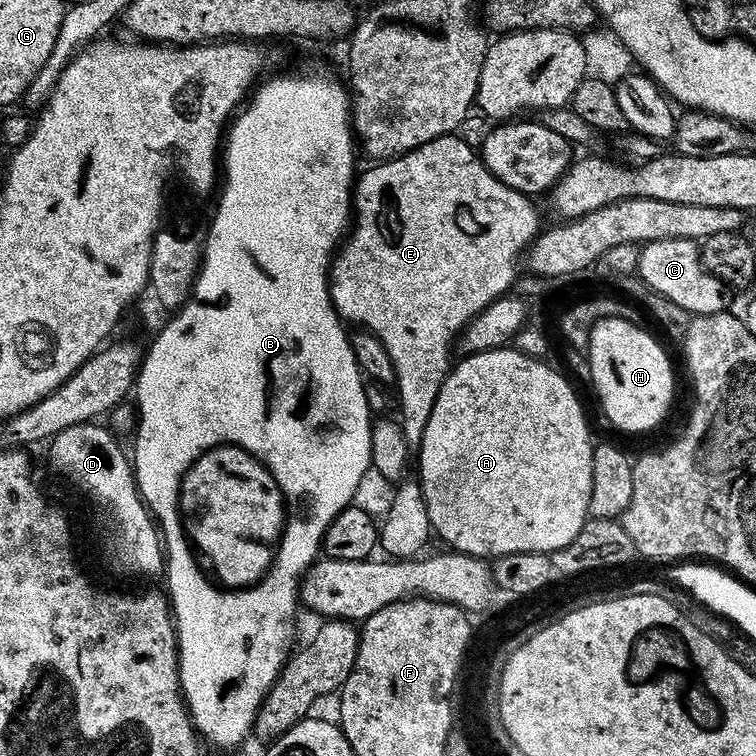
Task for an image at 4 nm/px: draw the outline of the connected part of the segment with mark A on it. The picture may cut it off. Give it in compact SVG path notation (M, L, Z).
M513 346L495 348L489 352L473 352L463 357L460 365L449 371L444 385L438 390L434 410L430 410L430 422L418 445L420 451L420 476L418 483L426 498L426 510L430 514L432 531L445 540L449 549L463 552L466 556L477 558L495 558L519 552L558 551L566 542L574 542L574 534L582 530L584 521L589 519L590 482L592 481L592 450L594 439L588 433L588 420L584 417L584 408L576 397L574 389L568 385L564 376L559 376L543 359L536 359L518 351Z

